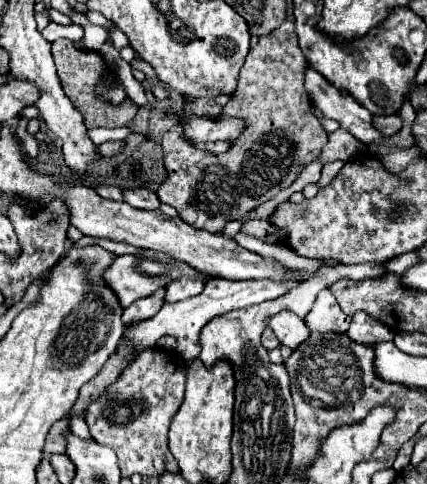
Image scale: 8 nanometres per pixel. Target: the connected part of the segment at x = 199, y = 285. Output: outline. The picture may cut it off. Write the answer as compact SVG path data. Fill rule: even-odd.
M180 278L180 280L166 286L164 302L178 302L178 300L184 300L184 298L192 298L192 296L200 294L202 288L204 288L204 282L200 278L196 278L196 280Z

